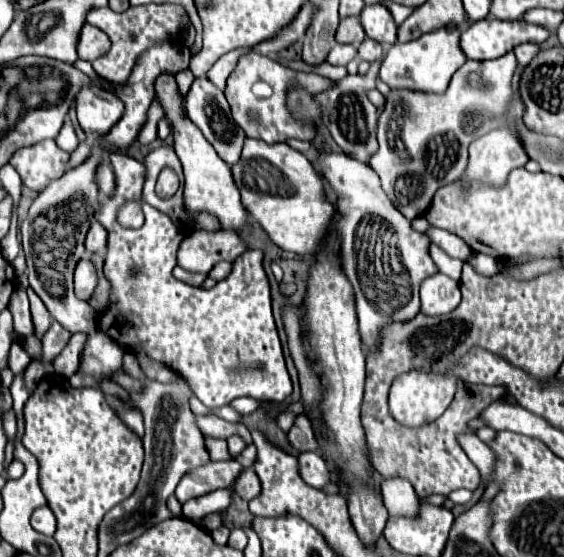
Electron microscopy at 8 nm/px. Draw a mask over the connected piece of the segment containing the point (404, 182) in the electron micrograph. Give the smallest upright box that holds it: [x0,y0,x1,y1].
[369,53,515,219]

